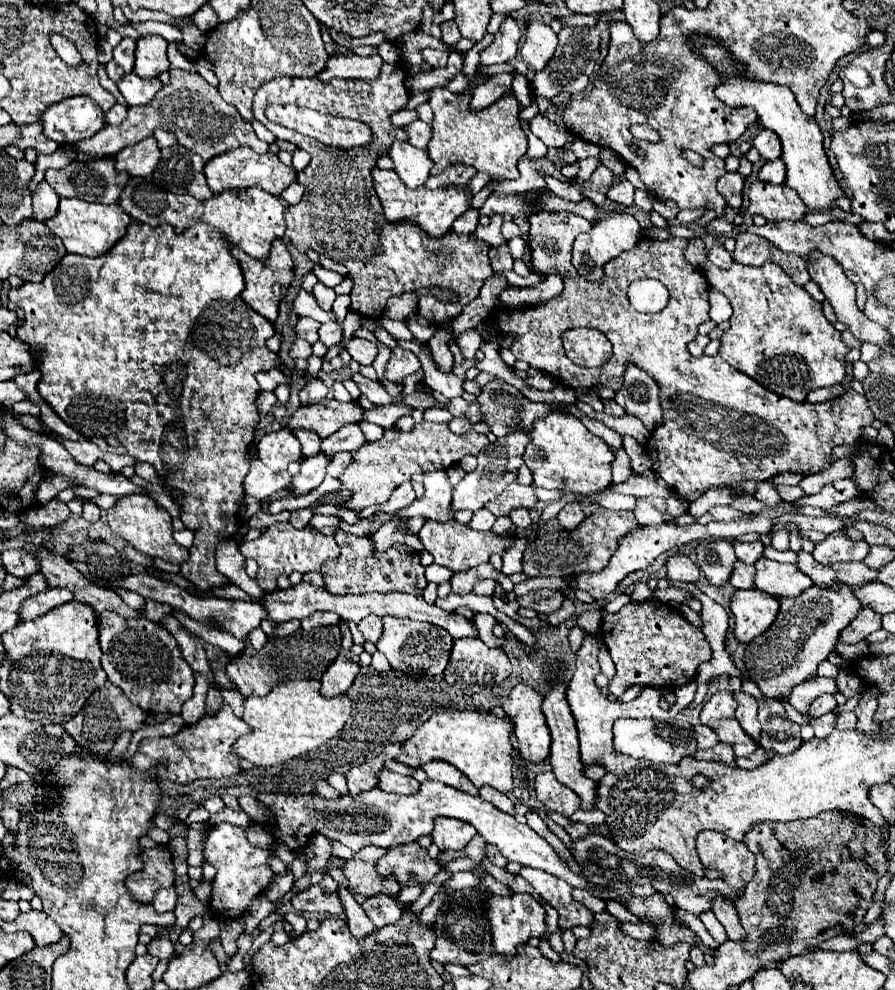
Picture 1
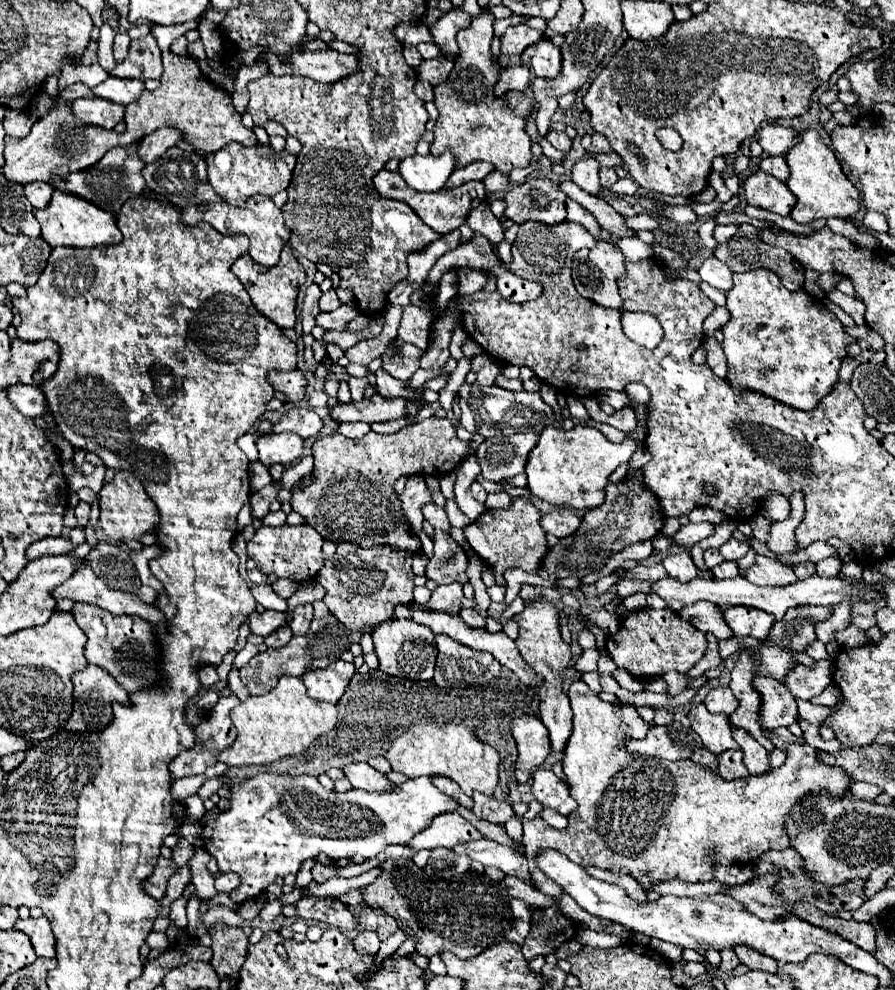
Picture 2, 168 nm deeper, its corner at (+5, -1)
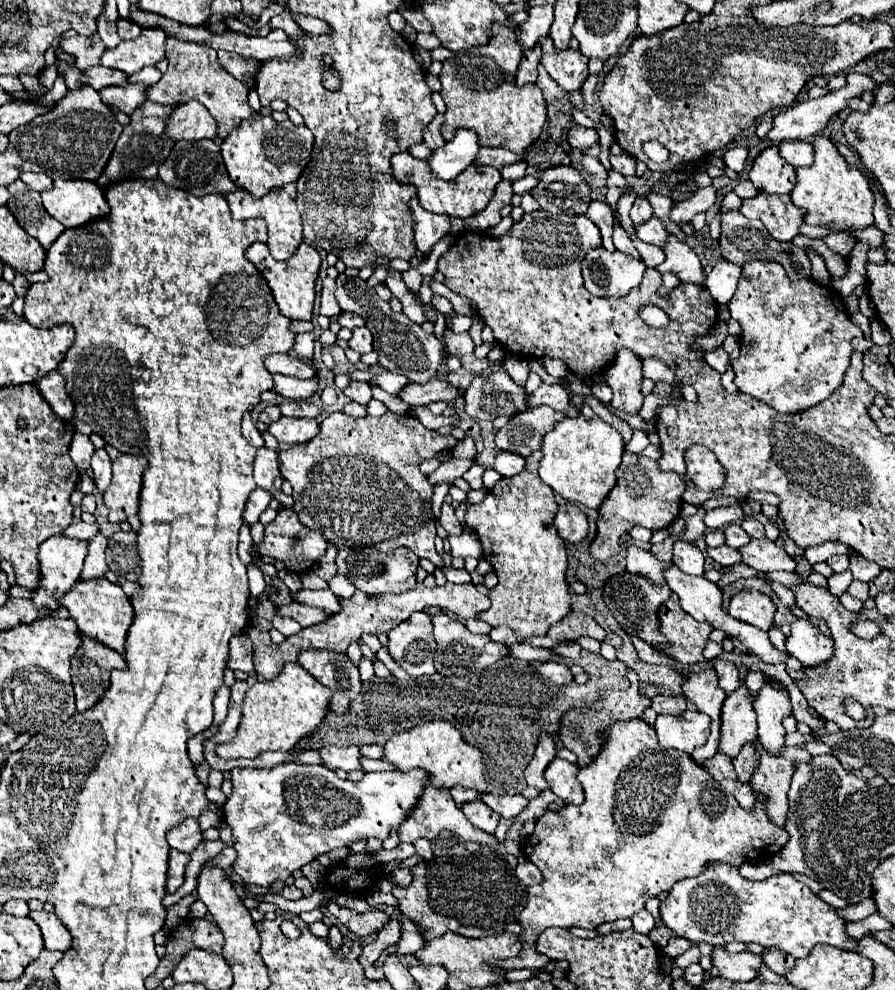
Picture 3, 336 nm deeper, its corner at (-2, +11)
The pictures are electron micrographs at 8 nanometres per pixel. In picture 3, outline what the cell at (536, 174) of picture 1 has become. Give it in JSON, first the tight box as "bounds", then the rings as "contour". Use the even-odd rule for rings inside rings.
{"bounds":[636,218,670,248],"contour":[[[652,218],[652,220],[644,222],[644,224],[640,224],[636,228],[636,232],[638,232],[636,234],[638,240],[642,240],[646,244],[654,244],[658,248],[664,248],[666,242],[668,242],[668,236],[670,236],[658,218]]]}

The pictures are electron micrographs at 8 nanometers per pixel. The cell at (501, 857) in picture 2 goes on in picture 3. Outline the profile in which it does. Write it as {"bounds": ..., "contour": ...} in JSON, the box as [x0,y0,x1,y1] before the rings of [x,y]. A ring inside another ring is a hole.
{"bounds":[400,786,498,848],"contour":[[[430,786],[430,790],[424,790],[422,798],[418,798],[418,806],[412,810],[410,818],[406,818],[406,822],[402,822],[402,826],[400,826],[400,838],[402,838],[402,842],[416,842],[418,838],[432,840],[432,838],[436,838],[440,834],[440,830],[450,830],[454,834],[460,834],[466,842],[472,840],[472,842],[478,842],[482,846],[492,846],[492,848],[498,846],[498,842],[496,842],[494,836],[490,836],[490,834],[474,828],[466,820],[466,816],[462,814],[462,810],[456,808],[456,804],[450,798],[448,790],[438,790],[438,788]]]}

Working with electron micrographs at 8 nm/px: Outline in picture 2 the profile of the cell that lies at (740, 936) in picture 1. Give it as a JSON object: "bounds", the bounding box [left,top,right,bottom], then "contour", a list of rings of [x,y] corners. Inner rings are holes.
{"bounds":[735,946,777,972],"contour":[[[735,946],[737,958],[747,964],[751,970],[765,970],[765,972],[777,972],[777,962],[773,958],[767,958],[765,954],[759,954],[757,950],[747,950],[747,946]]]}

